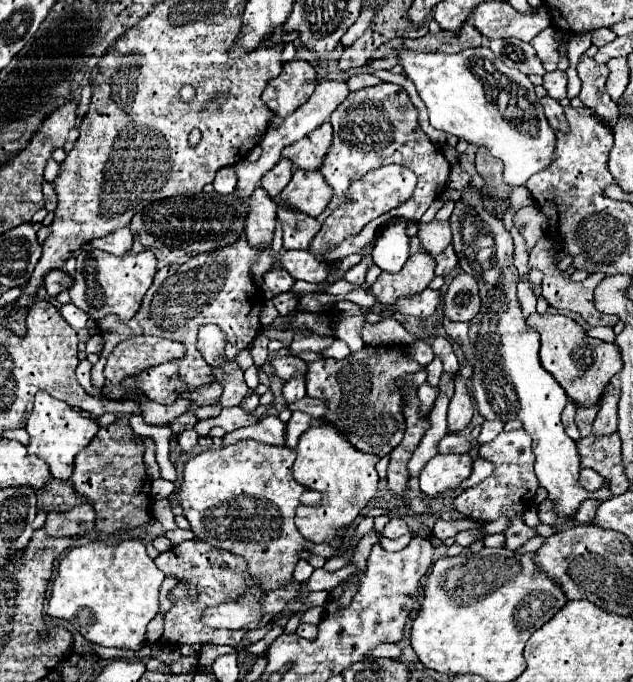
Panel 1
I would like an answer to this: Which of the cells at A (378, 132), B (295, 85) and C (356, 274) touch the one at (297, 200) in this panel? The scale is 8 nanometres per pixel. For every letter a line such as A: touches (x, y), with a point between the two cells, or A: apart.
A: touches (330, 188)
B: apart
C: apart

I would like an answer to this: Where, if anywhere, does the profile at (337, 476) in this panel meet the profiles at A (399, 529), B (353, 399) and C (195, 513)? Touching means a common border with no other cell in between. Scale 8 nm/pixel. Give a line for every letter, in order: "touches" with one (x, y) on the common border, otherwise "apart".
A: apart
B: touches (352, 443)
C: touches (297, 528)

